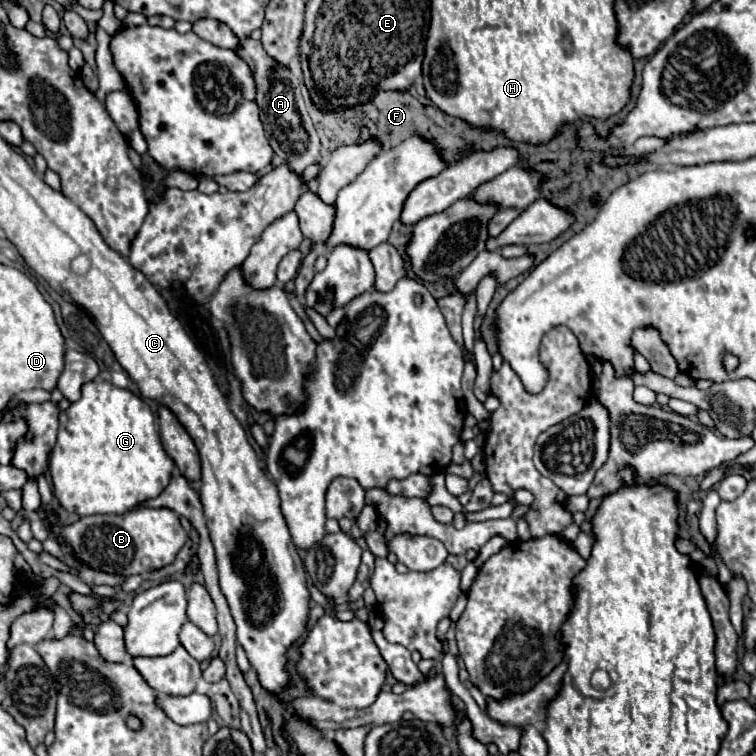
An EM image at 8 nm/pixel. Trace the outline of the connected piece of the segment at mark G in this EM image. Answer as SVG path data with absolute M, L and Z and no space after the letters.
M92 380L92 382L86 382L82 386L82 398L78 402L72 402L70 408L66 412L60 412L60 428L58 428L58 440L56 440L56 446L52 448L50 452L50 476L52 476L52 486L54 486L54 496L58 498L58 502L62 504L62 508L66 508L68 512L76 512L78 516L90 516L90 514L126 514L126 512L132 512L136 510L142 502L146 500L152 500L154 496L158 496L166 484L170 482L170 476L172 476L172 470L174 470L174 460L170 460L170 456L164 452L162 444L160 444L160 436L158 436L158 428L156 428L156 422L154 422L154 414L150 410L150 406L138 398L136 394L132 394L130 390L122 390L122 388L116 388L112 382L98 382L98 380Z

